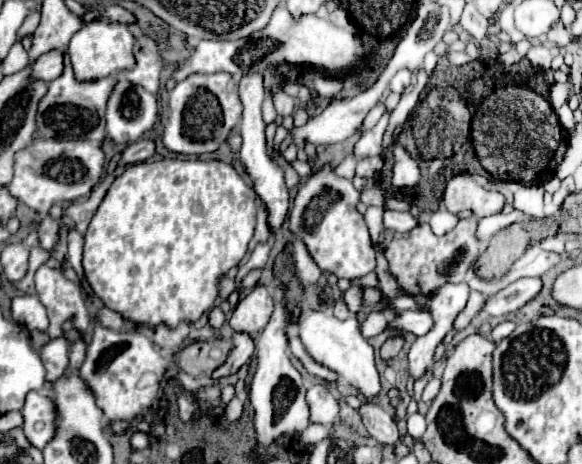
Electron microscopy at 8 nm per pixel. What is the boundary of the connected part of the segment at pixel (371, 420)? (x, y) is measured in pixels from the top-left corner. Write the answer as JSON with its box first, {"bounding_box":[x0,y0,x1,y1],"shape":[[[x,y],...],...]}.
{"bounding_box":[360,402,402,448],"shape":[[[372,402],[362,404],[360,416],[362,416],[364,426],[370,432],[370,436],[374,440],[378,440],[380,444],[394,448],[402,440],[396,420],[388,412],[384,412],[378,404],[372,404]]]}

